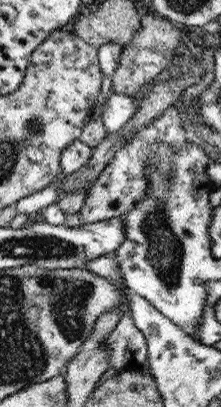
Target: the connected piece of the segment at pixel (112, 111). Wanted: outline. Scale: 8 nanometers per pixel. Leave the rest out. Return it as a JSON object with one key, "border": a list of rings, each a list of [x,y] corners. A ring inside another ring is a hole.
{"border":[[[111,91],[102,107],[102,123],[106,127],[106,134],[114,134],[122,129],[138,110],[139,101],[133,96],[125,96]]]}

